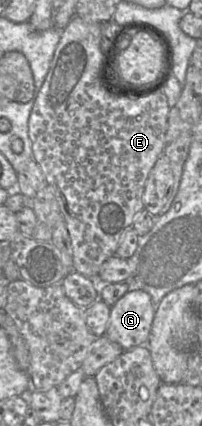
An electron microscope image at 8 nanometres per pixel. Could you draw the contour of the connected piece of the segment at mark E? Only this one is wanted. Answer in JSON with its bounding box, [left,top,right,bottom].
[28,16,170,282]

